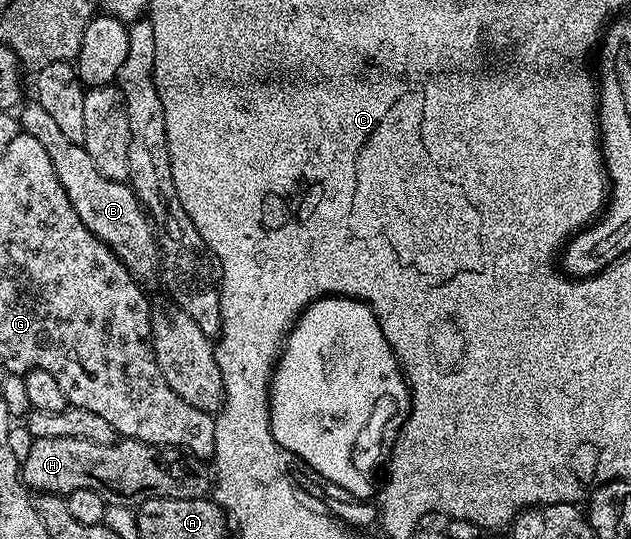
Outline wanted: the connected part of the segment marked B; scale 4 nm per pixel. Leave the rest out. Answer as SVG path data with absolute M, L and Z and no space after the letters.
M35 101L25 102L19 108L18 118L23 134L38 137L42 141L42 149L50 153L50 165L54 165L54 173L58 173L58 181L62 189L66 189L66 197L78 213L82 225L94 233L103 243L115 253L126 265L126 269L138 281L152 279L161 274L160 249L154 224L148 217L148 212L138 201L138 197L127 183L111 183L98 169L94 169L94 161L90 161L90 153L86 153L83 143L70 141L62 128L50 118L50 113L42 109Z

